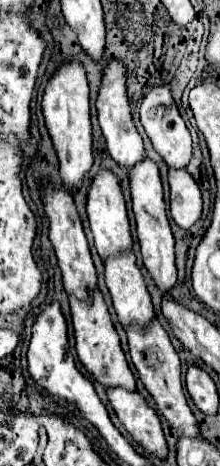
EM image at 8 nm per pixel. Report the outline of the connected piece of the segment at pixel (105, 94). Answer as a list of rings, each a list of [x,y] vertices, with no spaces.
[[[112,57],[102,71],[102,85],[98,89],[96,111],[98,111],[98,123],[106,139],[108,153],[112,155],[114,161],[118,161],[118,165],[124,171],[132,169],[132,165],[136,165],[136,161],[144,157],[144,147],[142,147],[142,137],[138,135],[132,115],[130,115],[130,105],[128,105],[128,95],[126,95],[126,67],[116,57]]]

